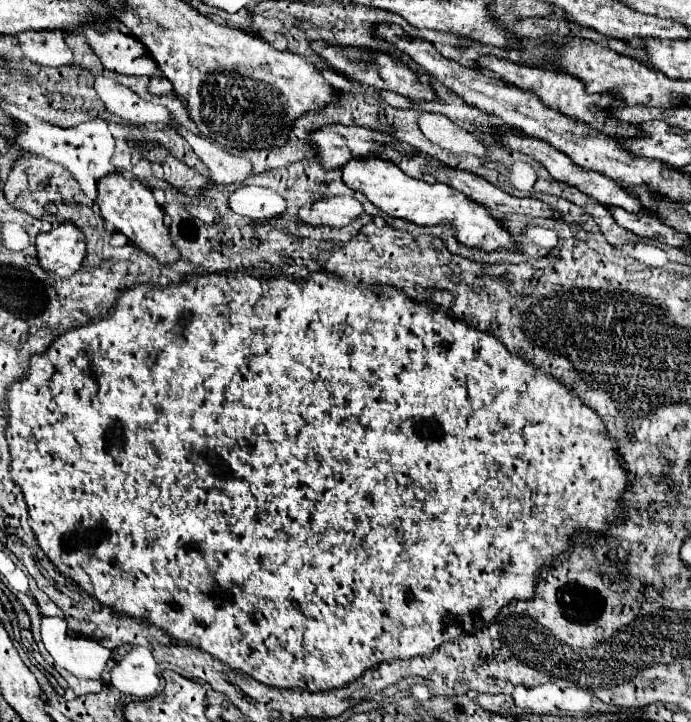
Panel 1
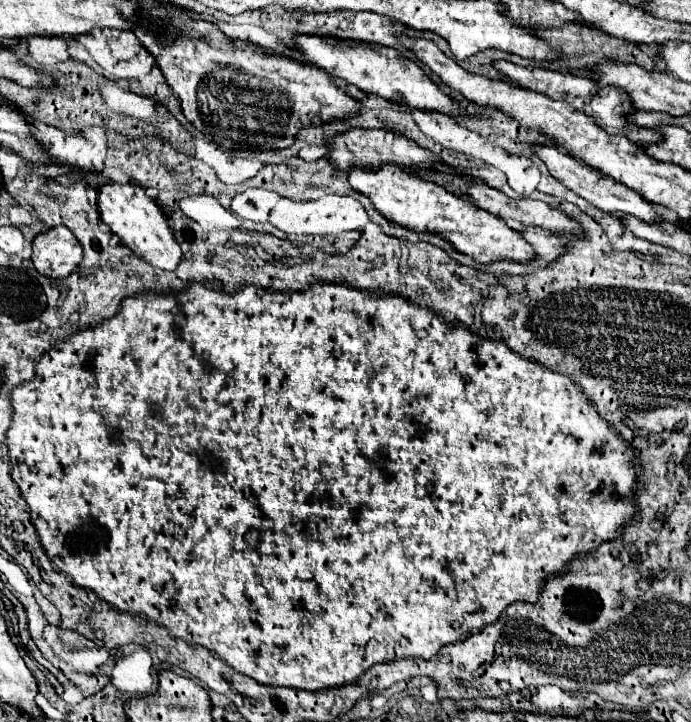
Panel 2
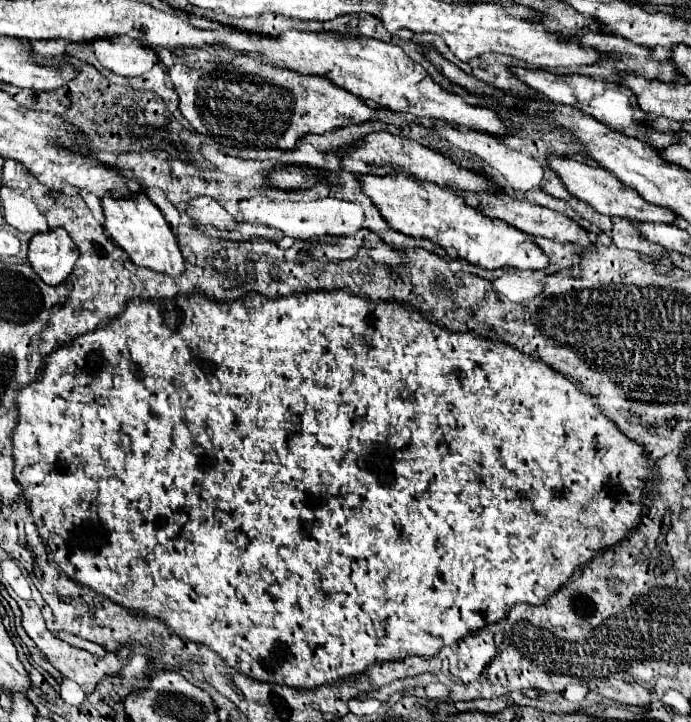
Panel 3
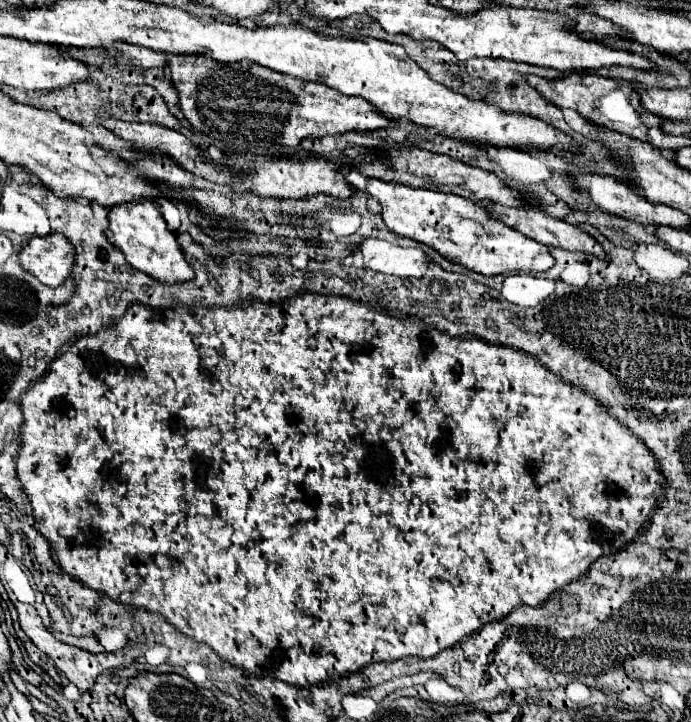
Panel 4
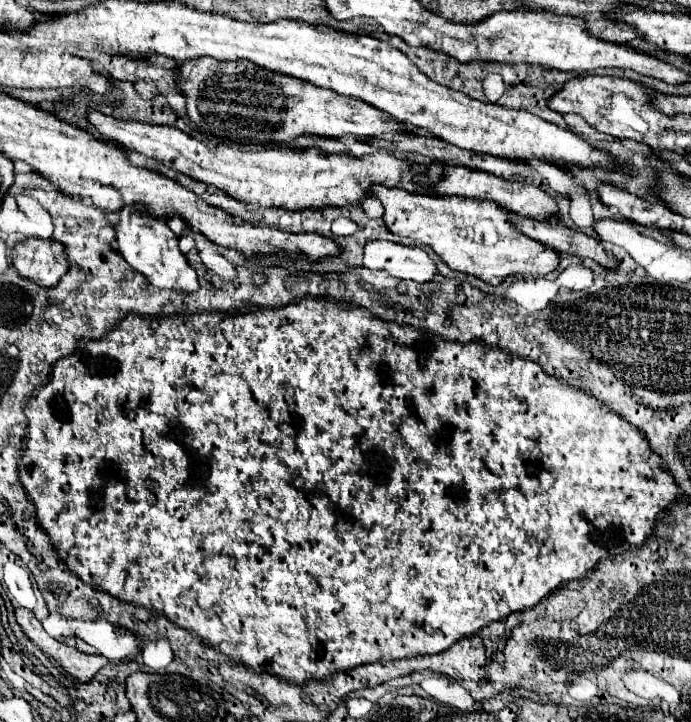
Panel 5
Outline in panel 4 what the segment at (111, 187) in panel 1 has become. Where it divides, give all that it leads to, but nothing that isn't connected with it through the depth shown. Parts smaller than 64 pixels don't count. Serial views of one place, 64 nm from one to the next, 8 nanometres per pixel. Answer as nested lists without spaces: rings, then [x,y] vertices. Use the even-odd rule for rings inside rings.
[[[142,198],[138,202],[112,206],[112,208],[108,208],[108,222],[110,222],[108,228],[112,232],[114,244],[124,252],[124,256],[132,268],[146,272],[152,278],[158,278],[168,284],[186,282],[186,280],[194,278],[190,264],[186,264],[184,254],[182,254],[178,242],[174,240],[174,232],[168,230],[166,220],[162,218],[162,214],[154,202]]]

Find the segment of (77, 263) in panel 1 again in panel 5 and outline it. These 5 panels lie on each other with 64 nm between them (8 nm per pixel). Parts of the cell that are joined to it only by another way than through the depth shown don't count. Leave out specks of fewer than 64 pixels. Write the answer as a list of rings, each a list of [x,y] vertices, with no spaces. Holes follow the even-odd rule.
[[[30,238],[16,244],[12,262],[20,276],[34,280],[44,288],[52,288],[68,272],[66,246],[54,238]]]

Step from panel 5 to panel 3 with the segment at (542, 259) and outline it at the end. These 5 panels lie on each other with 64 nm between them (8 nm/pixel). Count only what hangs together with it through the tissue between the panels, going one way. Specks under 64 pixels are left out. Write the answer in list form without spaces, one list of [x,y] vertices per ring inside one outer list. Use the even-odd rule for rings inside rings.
[[[392,172],[386,176],[360,176],[360,190],[376,204],[382,218],[390,228],[404,232],[414,238],[430,238],[432,242],[446,248],[448,256],[464,258],[482,268],[520,268],[520,270],[536,270],[546,268],[548,258],[544,252],[530,240],[528,234],[518,232],[514,226],[504,220],[488,218],[476,208],[468,206],[458,194],[452,190],[440,188],[432,182],[414,180],[412,176],[404,176],[400,172]]]

